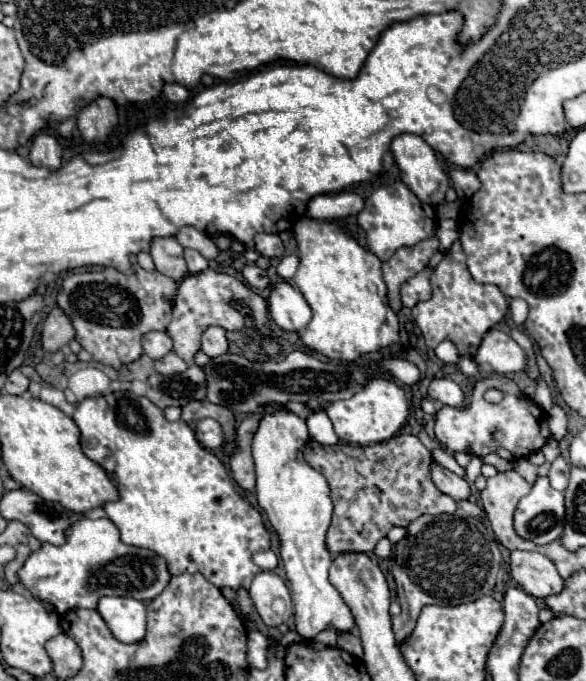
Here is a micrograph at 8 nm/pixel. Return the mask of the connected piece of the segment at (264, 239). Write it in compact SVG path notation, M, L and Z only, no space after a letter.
M255 234L255 248L259 250L261 256L267 258L281 258L285 252L279 234Z

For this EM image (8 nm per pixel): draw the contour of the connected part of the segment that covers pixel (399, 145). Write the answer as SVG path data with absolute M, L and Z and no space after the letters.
M399 134L399 136L395 136L391 140L391 152L393 152L395 164L399 168L401 180L415 192L415 196L419 196L419 200L423 200L427 204L433 204L433 206L445 202L445 192L449 188L449 178L441 170L433 148L421 136L415 136L415 134Z

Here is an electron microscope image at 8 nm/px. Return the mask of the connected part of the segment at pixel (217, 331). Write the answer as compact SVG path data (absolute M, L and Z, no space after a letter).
M207 328L207 332L201 338L201 350L209 358L215 358L215 356L225 354L227 348L229 348L229 344L227 344L225 330L223 328Z

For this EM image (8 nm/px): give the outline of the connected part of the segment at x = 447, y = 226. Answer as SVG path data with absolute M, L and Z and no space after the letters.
M439 220L437 230L435 230L437 238L439 238L439 250L445 252L449 250L449 246L459 238L459 230L457 230L457 222L455 220Z

